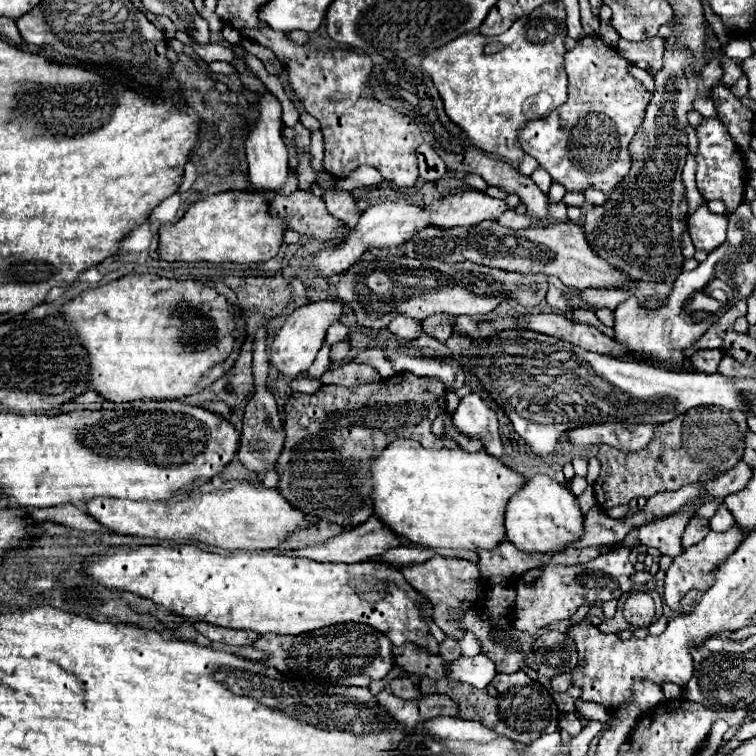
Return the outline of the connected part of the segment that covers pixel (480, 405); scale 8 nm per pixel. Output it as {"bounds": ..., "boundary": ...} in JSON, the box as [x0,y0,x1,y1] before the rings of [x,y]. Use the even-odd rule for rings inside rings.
{"bounds":[452,393,502,459],"boundary":[[[470,393],[464,399],[460,399],[460,405],[452,419],[454,425],[462,429],[468,437],[482,439],[486,453],[498,459],[502,457],[502,441],[498,437],[498,417],[494,409],[490,409],[488,403],[478,393]]]}

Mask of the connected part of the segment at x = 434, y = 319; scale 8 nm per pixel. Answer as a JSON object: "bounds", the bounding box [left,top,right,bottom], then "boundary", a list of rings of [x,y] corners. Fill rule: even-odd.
{"bounds":[424,315,454,341],"boundary":[[[432,315],[424,321],[424,331],[430,337],[438,337],[438,341],[446,341],[454,333],[454,317],[452,315]]]}

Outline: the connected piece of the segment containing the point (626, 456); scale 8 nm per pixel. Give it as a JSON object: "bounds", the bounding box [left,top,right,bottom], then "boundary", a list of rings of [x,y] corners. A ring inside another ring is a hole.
{"bounds":[594,407,746,511],"boundary":[[[694,407],[676,419],[658,425],[652,441],[640,453],[624,453],[610,445],[602,445],[596,455],[602,469],[594,483],[598,507],[608,511],[616,505],[628,505],[634,497],[652,497],[660,491],[676,491],[696,481],[716,479],[720,473],[736,467],[736,461],[742,461],[746,431],[744,411]]]}

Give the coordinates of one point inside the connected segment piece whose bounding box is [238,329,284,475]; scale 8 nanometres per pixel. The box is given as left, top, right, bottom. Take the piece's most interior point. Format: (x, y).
(262, 440)

